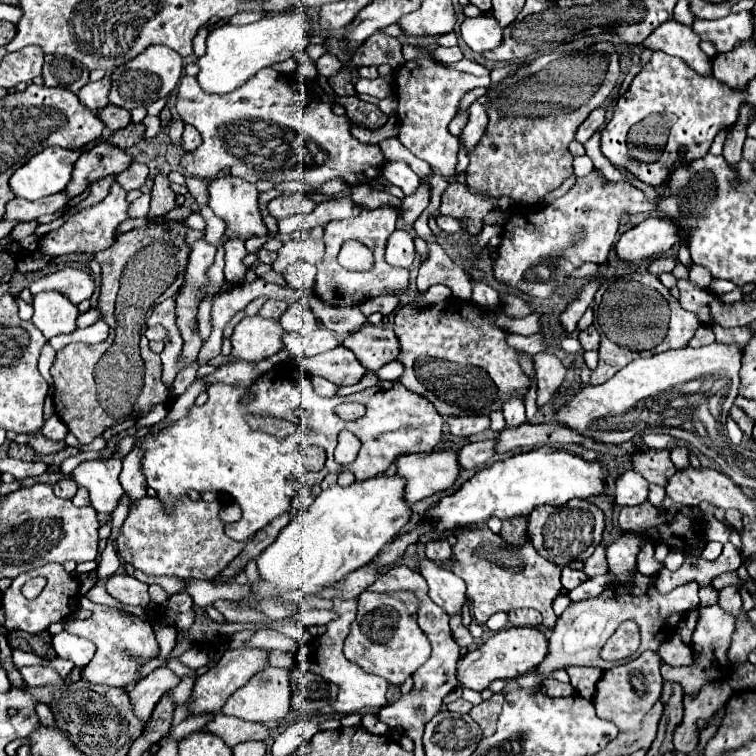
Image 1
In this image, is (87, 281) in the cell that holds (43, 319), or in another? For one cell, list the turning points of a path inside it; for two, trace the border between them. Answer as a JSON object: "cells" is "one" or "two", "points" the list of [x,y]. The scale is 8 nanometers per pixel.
{"cells":"two","points":[[34,295],[37,295],[38,293],[43,293],[44,291],[57,291],[58,293],[62,293],[62,295],[65,295],[74,305],[78,306]]}

